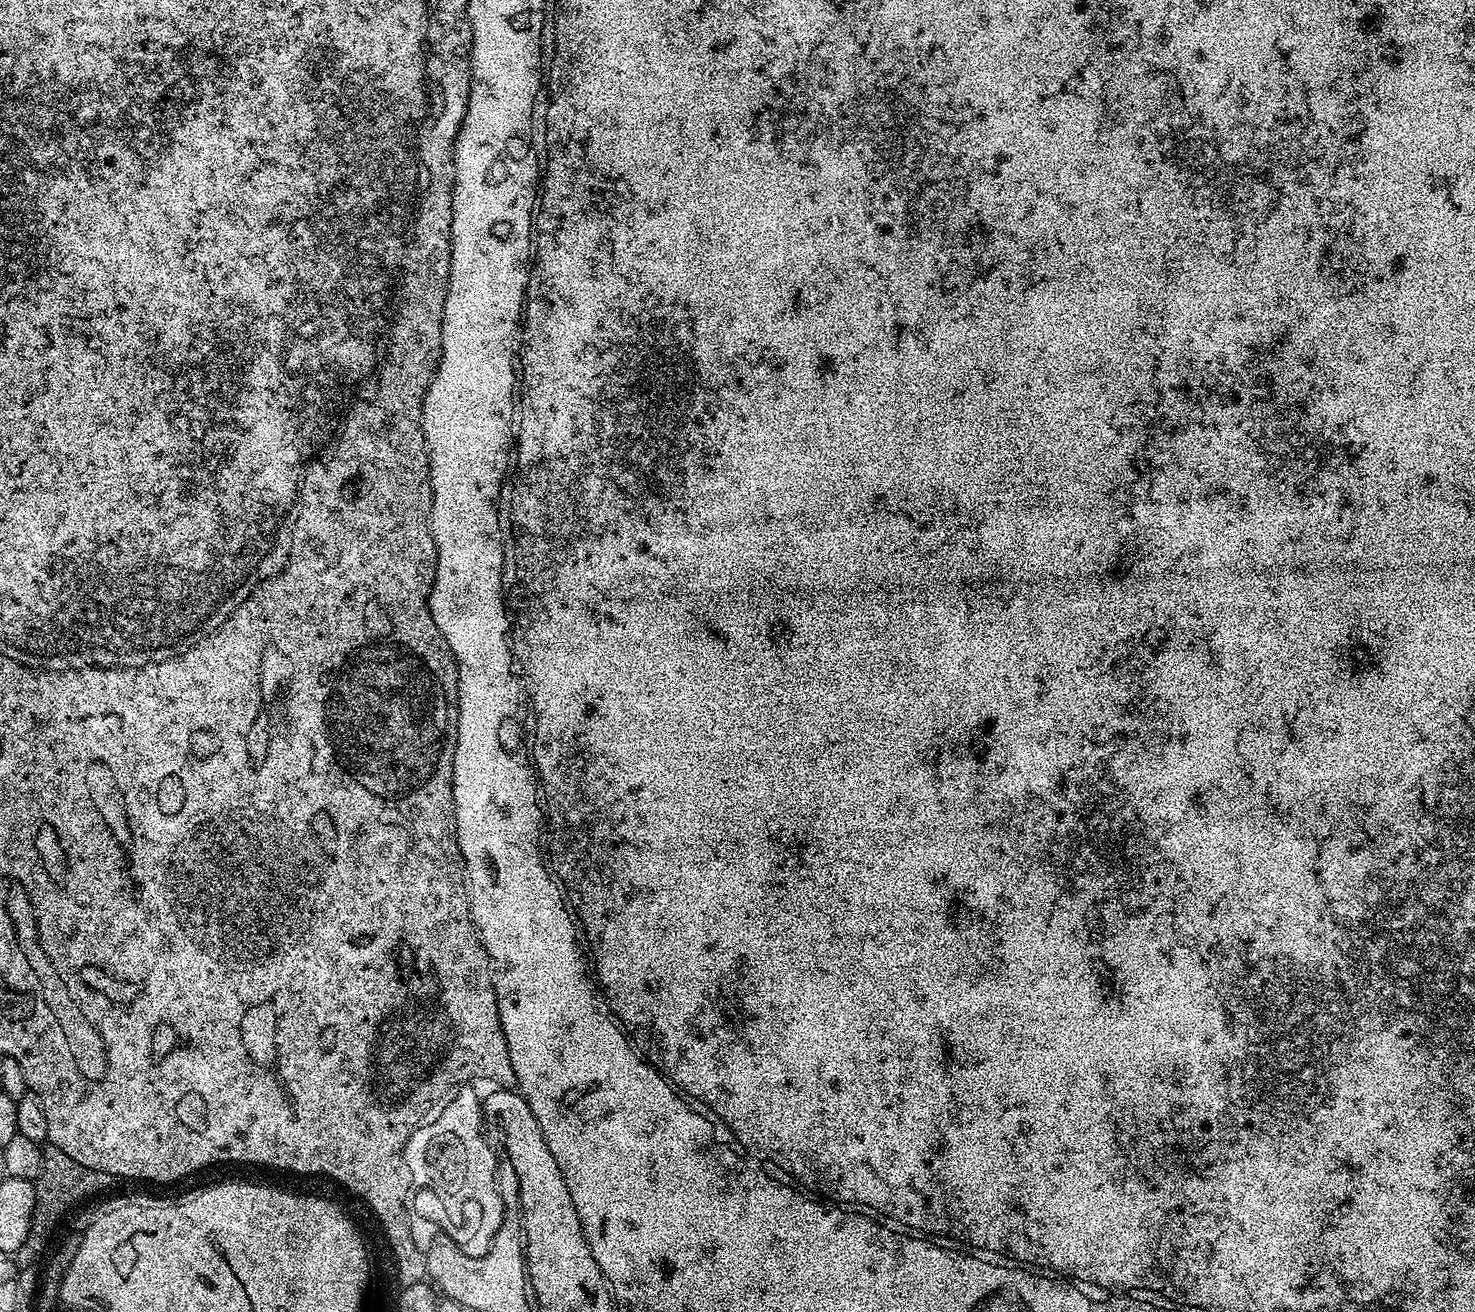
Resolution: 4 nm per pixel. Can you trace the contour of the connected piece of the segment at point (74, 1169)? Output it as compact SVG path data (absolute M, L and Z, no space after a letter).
M48 1146L44 1148L42 1174L38 1174L34 1183L36 1185L36 1201L34 1202L34 1218L30 1226L30 1234L26 1234L26 1242L22 1246L18 1246L18 1250L14 1253L15 1267L20 1270L32 1268L36 1263L39 1265L49 1247L48 1235L51 1234L52 1227L75 1204L82 1203L87 1196L96 1196L99 1192L106 1191L111 1184L114 1184L114 1177L105 1172L90 1170L86 1166L74 1162L74 1158L70 1158L70 1154L62 1154L62 1150Z

